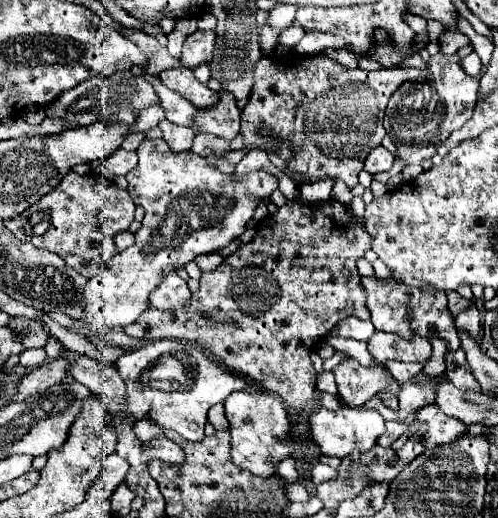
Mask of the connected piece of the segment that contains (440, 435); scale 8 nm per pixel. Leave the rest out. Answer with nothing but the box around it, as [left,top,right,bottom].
[410,405,466,445]

